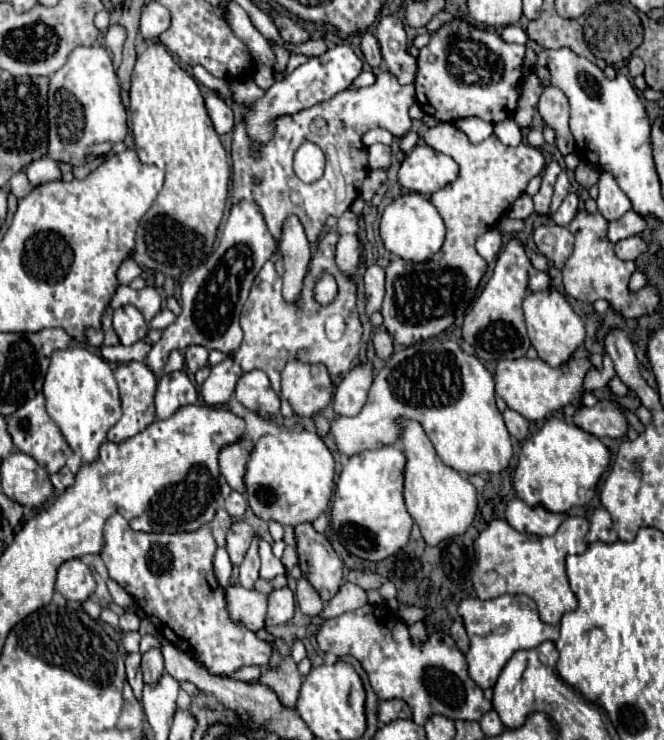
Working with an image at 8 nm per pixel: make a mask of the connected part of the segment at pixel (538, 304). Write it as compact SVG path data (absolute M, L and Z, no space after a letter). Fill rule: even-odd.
M557 290L533 292L523 300L523 310L525 310L525 322L527 322L531 346L537 350L539 358L549 366L557 368L565 364L573 356L573 352L583 344L585 340L583 318L575 314L575 310L571 308L571 304L561 292Z

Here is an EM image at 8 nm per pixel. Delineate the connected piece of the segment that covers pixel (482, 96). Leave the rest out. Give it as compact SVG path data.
M455 16L433 32L429 44L419 50L417 104L439 122L455 122L467 116L477 116L491 124L509 120L523 90L523 60L523 44L509 44L495 30L473 26Z

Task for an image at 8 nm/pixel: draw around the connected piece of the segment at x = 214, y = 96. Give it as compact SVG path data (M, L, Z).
M209 92L205 96L205 108L217 134L227 134L233 130L233 112L217 92Z

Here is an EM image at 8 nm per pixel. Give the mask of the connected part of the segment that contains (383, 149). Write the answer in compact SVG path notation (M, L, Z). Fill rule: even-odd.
M371 144L369 152L369 168L389 168L391 164L391 146L387 144Z

